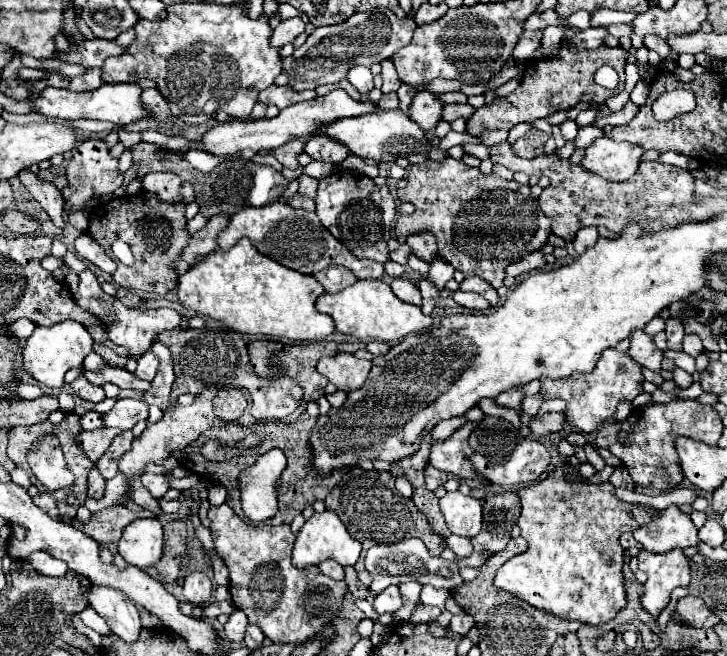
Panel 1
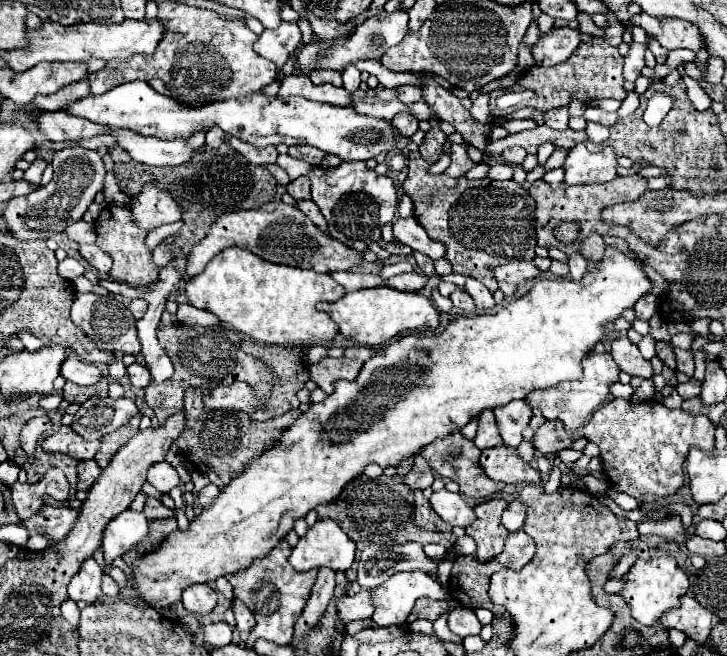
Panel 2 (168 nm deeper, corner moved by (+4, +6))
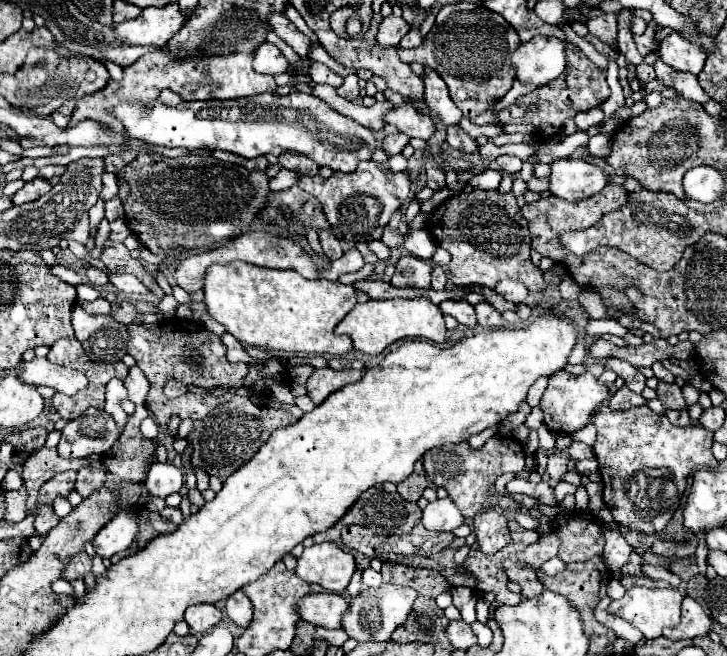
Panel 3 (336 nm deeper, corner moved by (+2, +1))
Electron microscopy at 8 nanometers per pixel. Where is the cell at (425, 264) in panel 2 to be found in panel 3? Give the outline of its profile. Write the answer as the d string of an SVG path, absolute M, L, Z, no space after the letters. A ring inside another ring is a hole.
M434 266L434 270L432 270L432 288L434 290L444 290L446 284L448 284L446 272L440 266Z

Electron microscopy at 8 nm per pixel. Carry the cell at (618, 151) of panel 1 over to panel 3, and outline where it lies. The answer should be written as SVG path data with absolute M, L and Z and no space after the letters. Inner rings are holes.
M556 160L550 172L550 192L564 200L582 200L608 184L602 166L586 160Z

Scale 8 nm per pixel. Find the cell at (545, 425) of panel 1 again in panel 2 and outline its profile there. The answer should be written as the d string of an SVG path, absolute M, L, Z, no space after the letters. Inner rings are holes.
M546 421L534 437L534 447L544 455L558 455L564 449L572 447L572 437L568 435L568 431L564 429L564 425L560 421Z

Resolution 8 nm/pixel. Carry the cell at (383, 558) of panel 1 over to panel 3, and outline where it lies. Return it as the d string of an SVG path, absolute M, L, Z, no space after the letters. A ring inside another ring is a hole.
M368 568L368 570L362 574L362 584L364 584L366 588L378 588L378 586L382 584L382 574L376 572L376 570L372 570L372 568Z

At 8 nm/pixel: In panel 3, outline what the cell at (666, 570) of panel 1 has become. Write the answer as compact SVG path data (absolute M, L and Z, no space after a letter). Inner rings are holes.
M632 586L620 600L612 600L608 610L636 626L646 638L658 638L664 628L680 622L682 600L676 588Z

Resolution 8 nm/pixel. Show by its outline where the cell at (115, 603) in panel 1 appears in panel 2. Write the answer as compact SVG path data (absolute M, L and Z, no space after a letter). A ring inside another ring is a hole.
M88 557L88 561L80 565L80 571L76 573L76 577L72 577L68 585L70 599L96 603L100 595L100 579L102 579L100 565L94 561L94 557Z

